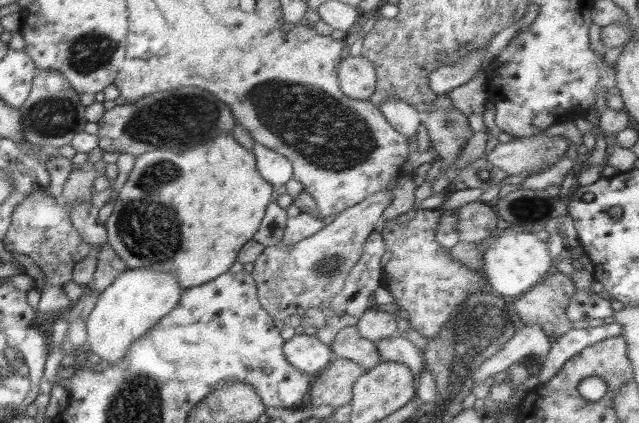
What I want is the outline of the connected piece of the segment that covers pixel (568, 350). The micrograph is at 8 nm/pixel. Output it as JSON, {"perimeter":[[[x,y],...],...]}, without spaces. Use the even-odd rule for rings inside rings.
{"perimeter":[[[606,325],[589,327],[588,329],[571,329],[567,334],[561,335],[555,343],[551,344],[547,359],[542,362],[542,370],[538,373],[539,384],[549,381],[563,368],[563,365],[578,355],[583,349],[611,337],[621,336],[623,327],[620,325]]]}

